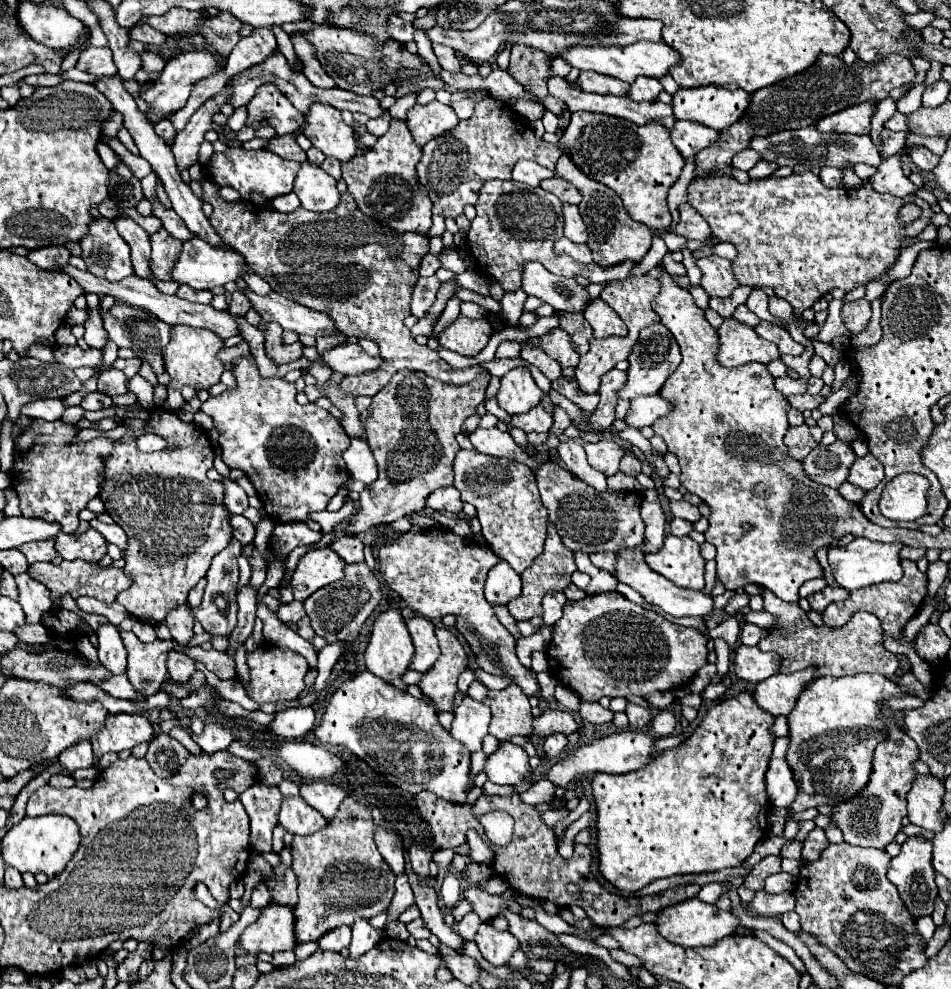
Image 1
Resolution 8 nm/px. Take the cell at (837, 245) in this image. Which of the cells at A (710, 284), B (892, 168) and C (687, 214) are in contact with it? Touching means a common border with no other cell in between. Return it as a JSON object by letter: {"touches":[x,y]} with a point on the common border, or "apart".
{"A":{"touches":[734,274]},"B":{"touches":[887,192]},"C":{"touches":[702,217]}}

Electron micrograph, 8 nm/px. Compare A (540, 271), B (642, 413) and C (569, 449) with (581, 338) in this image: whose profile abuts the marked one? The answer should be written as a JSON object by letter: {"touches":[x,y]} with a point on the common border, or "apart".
{"A":{"touches":[571,312]},"B":"apart","C":"apart"}

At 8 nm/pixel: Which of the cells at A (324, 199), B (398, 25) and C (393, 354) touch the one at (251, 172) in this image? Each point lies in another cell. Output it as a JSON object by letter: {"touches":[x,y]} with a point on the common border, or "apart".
{"A":{"touches":[296,176]},"B":"apart","C":{"touches":[212,181]}}

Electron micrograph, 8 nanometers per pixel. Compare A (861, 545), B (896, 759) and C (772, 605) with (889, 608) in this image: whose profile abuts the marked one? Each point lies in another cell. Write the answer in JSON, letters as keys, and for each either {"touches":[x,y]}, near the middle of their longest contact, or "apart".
{"A":{"touches":[883,581]},"B":"apart","C":{"touches":[853,615]}}

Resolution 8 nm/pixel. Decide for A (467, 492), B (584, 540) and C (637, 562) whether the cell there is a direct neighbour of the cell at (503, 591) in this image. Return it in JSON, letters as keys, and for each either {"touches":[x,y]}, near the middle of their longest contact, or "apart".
{"A":{"touches":[510,566]},"B":"apart","C":"apart"}

